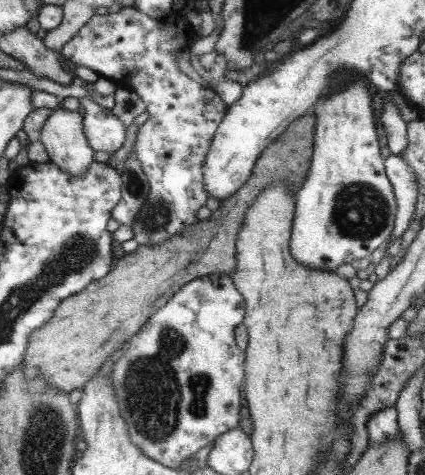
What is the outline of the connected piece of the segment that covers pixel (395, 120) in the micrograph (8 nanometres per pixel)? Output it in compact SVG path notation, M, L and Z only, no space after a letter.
M391 100L384 101L381 121L386 133L386 146L392 155L401 156L405 151L407 140L408 123L401 118L397 105Z

